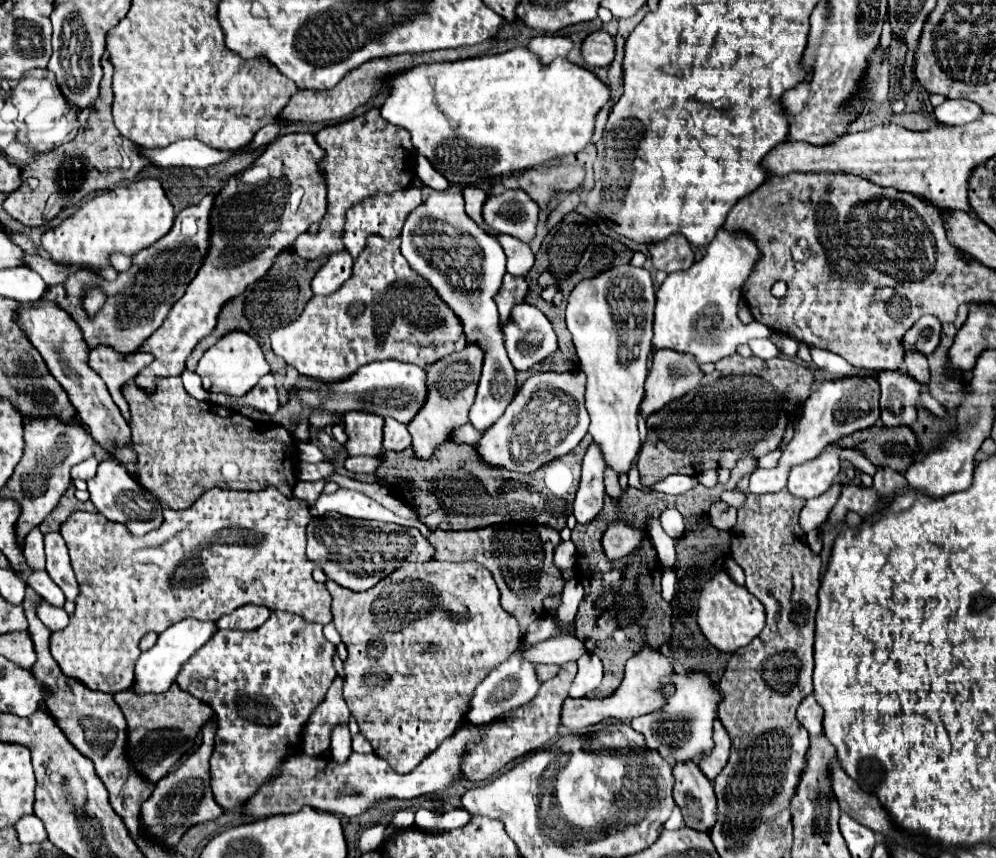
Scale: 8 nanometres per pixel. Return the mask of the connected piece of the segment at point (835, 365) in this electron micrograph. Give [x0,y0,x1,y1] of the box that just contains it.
[810,347,878,377]

